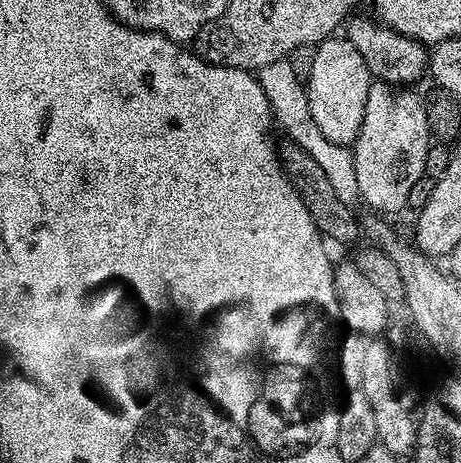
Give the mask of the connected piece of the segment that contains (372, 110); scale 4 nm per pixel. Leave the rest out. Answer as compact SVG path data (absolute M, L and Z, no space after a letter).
M380 80L374 81L367 92L367 112L363 112L363 128L351 147L355 160L355 180L359 180L361 202L369 205L370 211L382 216L390 216L396 210L405 210L409 201L407 196L415 180L425 177L425 161L431 145L431 135L427 124L427 112L420 97L412 94L412 89L402 88Z

